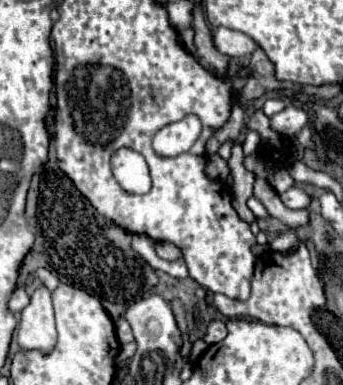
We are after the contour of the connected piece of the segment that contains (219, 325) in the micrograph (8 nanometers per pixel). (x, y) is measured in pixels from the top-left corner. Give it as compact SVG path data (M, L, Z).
M213 319L209 325L207 325L207 333L205 333L205 343L207 345L213 345L217 341L221 341L223 337L227 335L227 329L225 329L225 323L219 321L219 319Z

